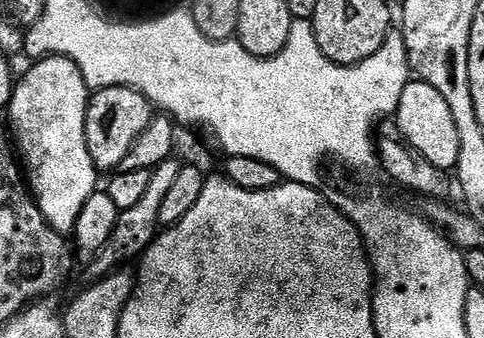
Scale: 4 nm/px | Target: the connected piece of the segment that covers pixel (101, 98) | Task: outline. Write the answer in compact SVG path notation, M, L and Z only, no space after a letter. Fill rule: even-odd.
M115 86L105 90L97 90L91 95L86 120L86 144L90 152L90 160L97 171L115 171L126 160L126 152L146 132L152 123L154 107L146 96L137 90L125 86Z

